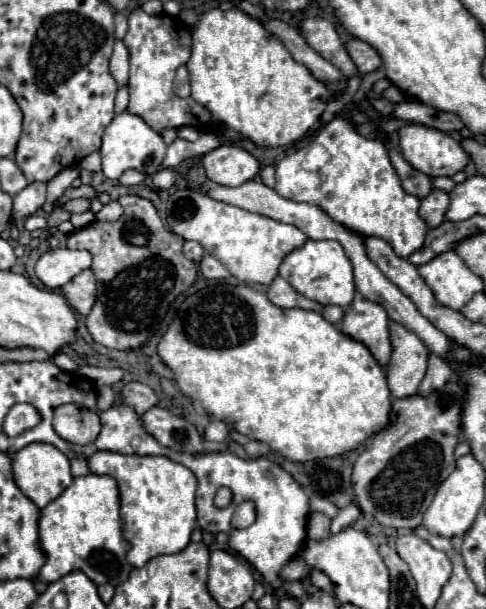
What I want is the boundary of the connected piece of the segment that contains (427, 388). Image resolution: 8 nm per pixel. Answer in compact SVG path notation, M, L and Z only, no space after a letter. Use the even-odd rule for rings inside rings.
M429 355L429 369L425 379L419 385L419 395L429 395L433 391L441 391L445 383L453 377L453 369L437 355Z

